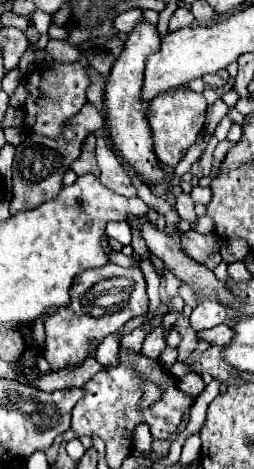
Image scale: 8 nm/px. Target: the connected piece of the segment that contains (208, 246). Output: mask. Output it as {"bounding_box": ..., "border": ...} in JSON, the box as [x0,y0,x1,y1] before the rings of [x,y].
{"bounding_box":[181,229,221,263],"border":[[[191,229],[191,231],[189,231],[189,237],[187,237],[187,235],[181,237],[181,243],[183,243],[185,253],[187,253],[193,261],[205,263],[211,253],[219,251],[221,239],[219,239],[215,233],[211,233],[211,235],[201,235],[201,233],[197,233],[197,231]]]}

